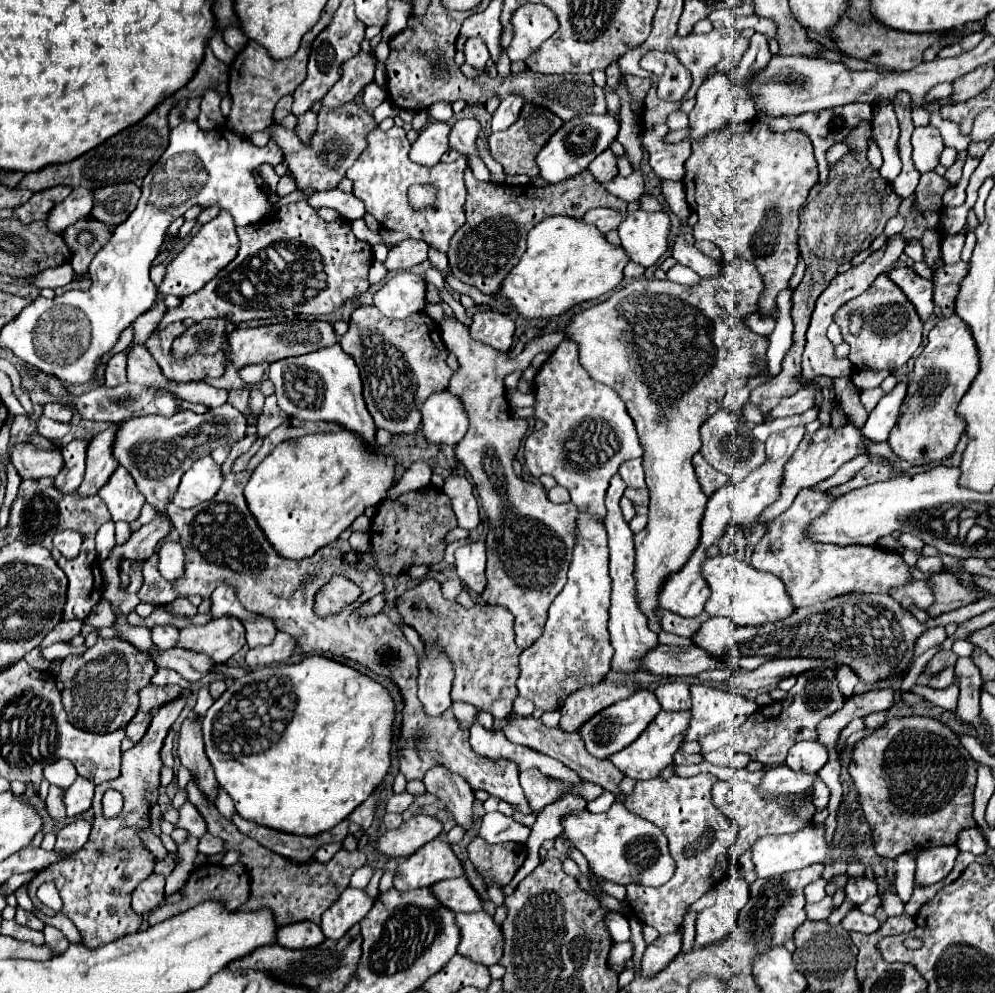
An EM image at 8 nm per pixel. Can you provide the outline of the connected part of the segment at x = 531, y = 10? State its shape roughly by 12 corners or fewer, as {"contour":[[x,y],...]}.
{"contour":[[525,4],[513,14],[511,60],[525,60],[555,30],[543,4]]}

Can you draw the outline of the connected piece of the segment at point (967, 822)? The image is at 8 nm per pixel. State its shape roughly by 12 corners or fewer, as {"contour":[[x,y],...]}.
{"contour":[[893,718],[849,772],[875,852],[957,846],[977,762],[937,720]]}

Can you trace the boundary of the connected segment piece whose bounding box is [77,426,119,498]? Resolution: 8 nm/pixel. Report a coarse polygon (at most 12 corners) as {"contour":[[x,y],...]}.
{"contour":[[115,426],[87,446],[79,498],[95,496],[117,470]]}

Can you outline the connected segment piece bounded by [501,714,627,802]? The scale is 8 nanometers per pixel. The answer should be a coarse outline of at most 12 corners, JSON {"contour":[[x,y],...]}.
{"contour":[[507,716],[501,732],[599,784],[617,802],[623,774],[587,754],[579,734],[549,728],[533,716]]}

